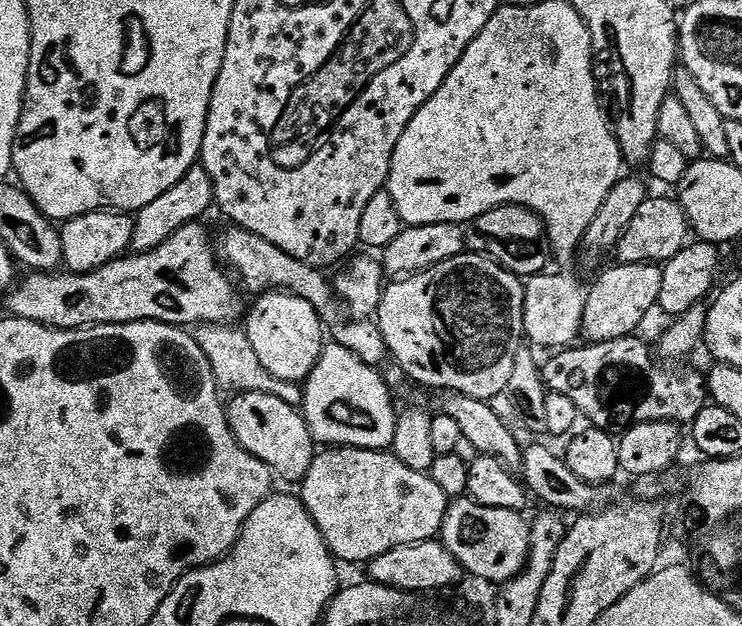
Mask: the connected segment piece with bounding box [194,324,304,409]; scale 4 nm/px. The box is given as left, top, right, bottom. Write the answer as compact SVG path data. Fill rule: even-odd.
M201 324L195 329L194 335L198 346L202 346L202 354L210 362L210 370L214 370L216 387L228 394L257 392L270 394L274 398L282 398L286 406L303 409L304 390L300 384L286 382L286 378L278 378L258 362L258 354L254 354L254 346L250 346L250 338L243 327L232 324Z

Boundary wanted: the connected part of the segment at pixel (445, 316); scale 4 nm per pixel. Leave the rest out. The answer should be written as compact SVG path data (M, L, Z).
M465 254L455 256L441 264L435 264L433 268L427 268L424 272L413 272L403 278L396 278L392 285L389 283L383 289L378 309L378 323L380 333L384 339L384 345L388 347L391 359L402 366L409 381L417 380L428 388L445 388L445 393L469 396L475 400L495 401L495 396L504 396L508 391L510 374L514 371L514 358L518 358L518 350L525 343L524 335L524 283L525 281L508 269L503 263L489 258L484 254L471 256Z

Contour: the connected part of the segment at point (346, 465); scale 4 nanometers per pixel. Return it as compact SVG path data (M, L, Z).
M332 446L327 450L317 451L299 488L298 495L303 500L310 518L314 518L332 555L337 561L344 563L345 560L348 564L360 566L378 558L378 554L386 554L386 550L394 546L421 544L423 540L437 539L444 527L450 503L450 498L442 494L442 490L428 472L412 470L388 450L375 452L365 448Z

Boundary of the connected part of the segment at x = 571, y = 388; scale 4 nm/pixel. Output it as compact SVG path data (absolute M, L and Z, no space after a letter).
M633 334L631 336L623 336L622 338L614 338L610 342L598 342L593 344L591 342L581 343L579 346L569 346L563 350L557 351L548 361L543 361L542 375L544 377L544 386L550 392L557 392L558 394L566 394L570 398L570 402L574 402L574 406L578 406L581 417L591 427L603 428L605 430L615 429L615 424L620 427L620 430L627 430L635 424L642 423L674 423L679 426L691 425L694 418L698 418L698 414L703 408L707 408L710 403L708 395L708 377L702 371L699 372L696 368L680 368L684 366L673 366L668 362L661 362L658 359L657 353L648 349L648 344L644 340L639 340L639 335Z

